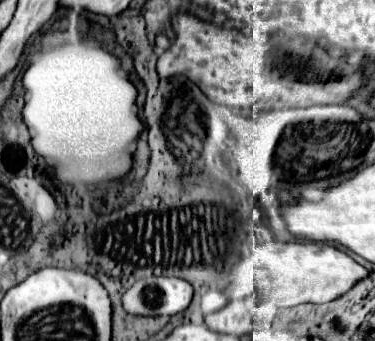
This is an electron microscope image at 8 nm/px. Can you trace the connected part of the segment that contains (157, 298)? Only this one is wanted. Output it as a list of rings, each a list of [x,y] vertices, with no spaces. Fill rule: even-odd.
[[[141,278],[123,296],[123,308],[139,316],[175,316],[193,298],[193,286],[181,278]]]

